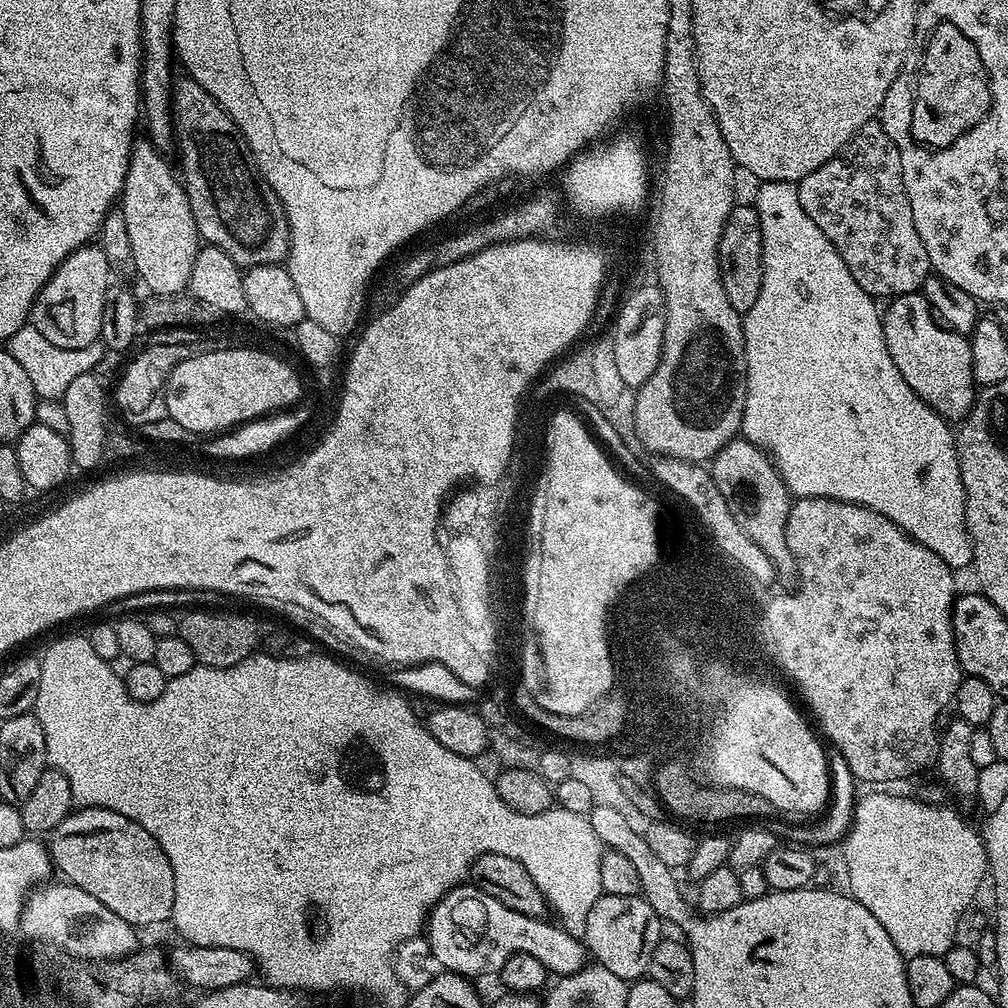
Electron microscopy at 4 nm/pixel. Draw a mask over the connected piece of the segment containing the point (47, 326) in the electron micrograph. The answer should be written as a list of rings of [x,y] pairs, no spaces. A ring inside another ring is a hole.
[[[89,242],[74,250],[54,270],[32,302],[30,322],[54,346],[81,348],[97,343],[102,330],[102,310],[110,291],[108,259],[102,249]]]

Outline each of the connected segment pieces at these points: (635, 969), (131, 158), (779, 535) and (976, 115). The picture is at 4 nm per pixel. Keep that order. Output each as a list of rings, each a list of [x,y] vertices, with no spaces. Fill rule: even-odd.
[[[601,894],[590,909],[582,937],[591,959],[610,974],[635,982],[648,971],[648,955],[662,938],[662,921],[652,908],[652,901],[639,896],[606,896]]]
[[[147,138],[133,139],[128,155],[128,169],[124,191],[118,201],[126,218],[126,234],[130,238],[132,268],[140,275],[151,295],[179,296],[190,282],[194,258],[202,241],[200,231],[190,210],[188,195],[184,193],[181,177],[168,165],[167,155],[155,148]]]
[[[737,438],[732,440],[710,461],[710,471],[718,490],[728,497],[728,505],[734,514],[734,522],[770,558],[775,575],[784,580],[795,581],[796,559],[790,554],[790,546],[786,546],[786,518],[790,518],[790,510],[794,503],[788,488],[780,478],[780,472],[772,463],[763,448],[757,448],[749,440]]]
[[[942,22],[929,32],[927,40],[920,74],[917,74],[914,82],[911,132],[915,142],[935,150],[952,144],[987,114],[992,104],[992,92],[989,90],[988,74],[977,48],[956,26]]]

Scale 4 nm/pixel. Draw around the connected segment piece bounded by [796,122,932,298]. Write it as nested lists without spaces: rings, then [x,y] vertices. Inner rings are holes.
[[[873,122],[862,126],[830,162],[818,166],[806,178],[796,184],[798,198],[802,202],[802,210],[814,218],[814,226],[830,238],[834,250],[846,262],[850,274],[854,274],[854,282],[862,286],[873,298],[891,298],[920,292],[924,279],[932,272],[932,263],[928,261],[926,246],[922,246],[922,238],[918,238],[918,230],[914,226],[914,214],[910,214],[910,198],[906,198],[906,190],[902,182],[902,158],[898,146],[886,138],[882,126]]]

